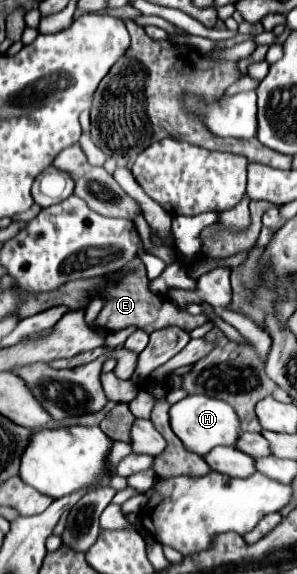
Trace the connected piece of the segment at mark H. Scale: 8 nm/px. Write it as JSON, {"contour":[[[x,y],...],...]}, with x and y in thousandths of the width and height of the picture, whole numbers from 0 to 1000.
{"contour":[[[630,688],[603,702],[576,706],[569,726],[576,726],[576,747],[589,751],[589,758],[616,768],[616,775],[636,786],[663,793],[697,793],[697,786],[710,786],[731,775],[791,779],[811,758],[811,737],[805,737],[805,723],[791,723],[791,713],[771,702],[710,695],[697,688]]]}

